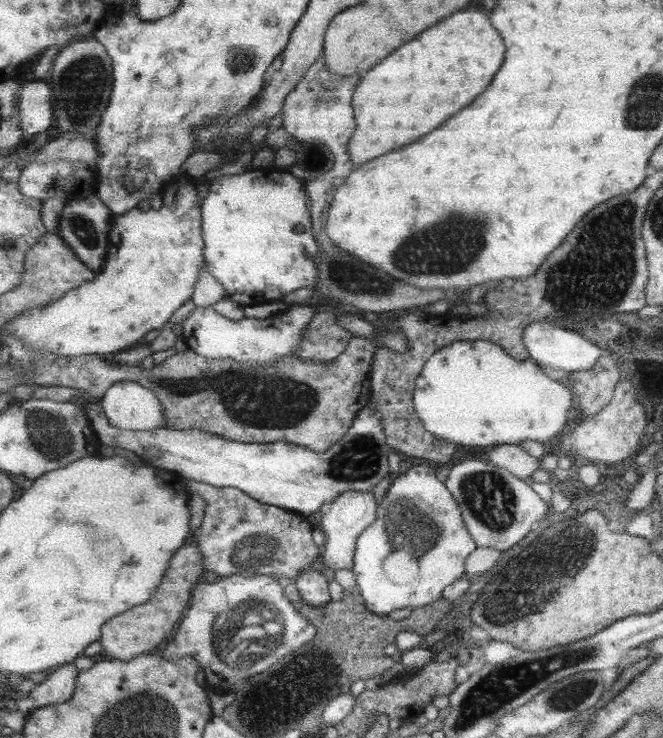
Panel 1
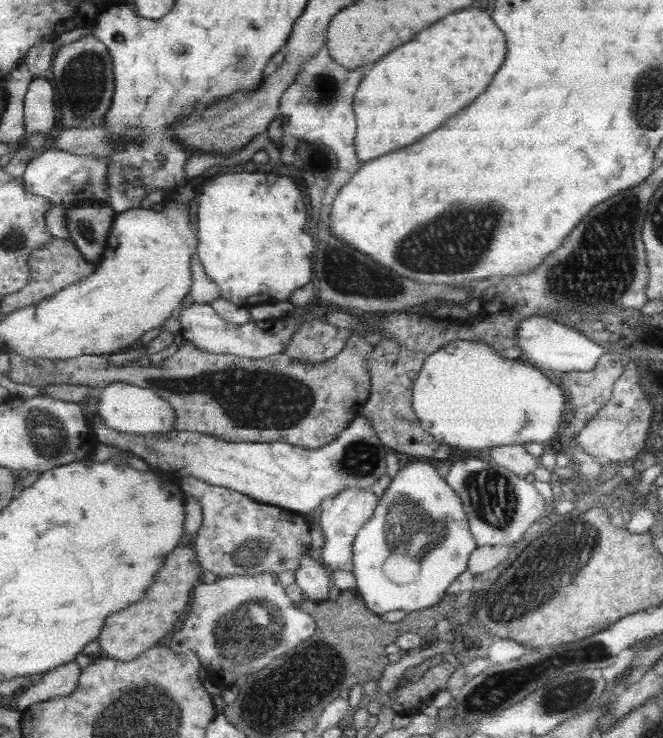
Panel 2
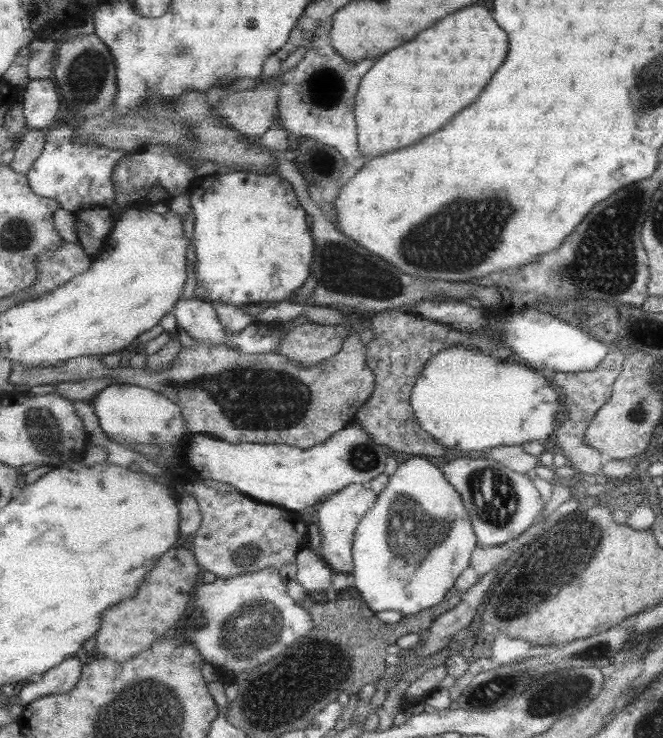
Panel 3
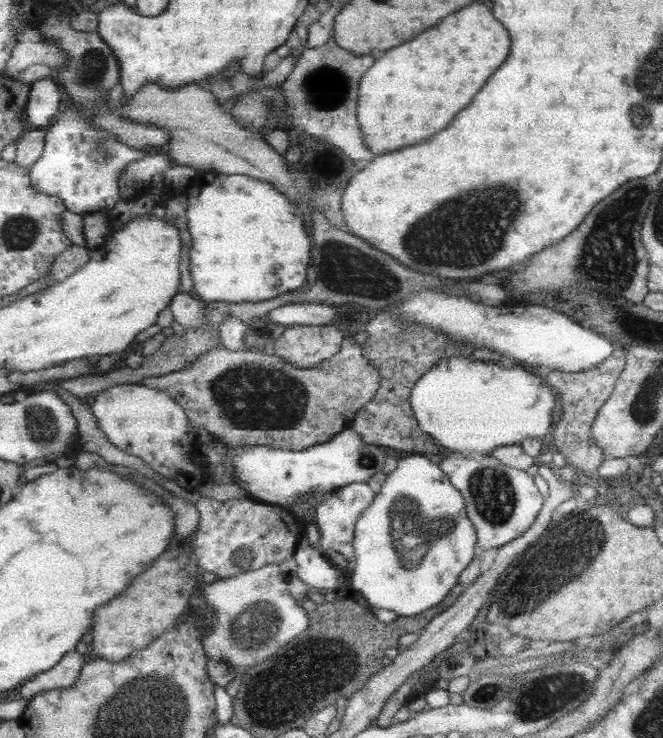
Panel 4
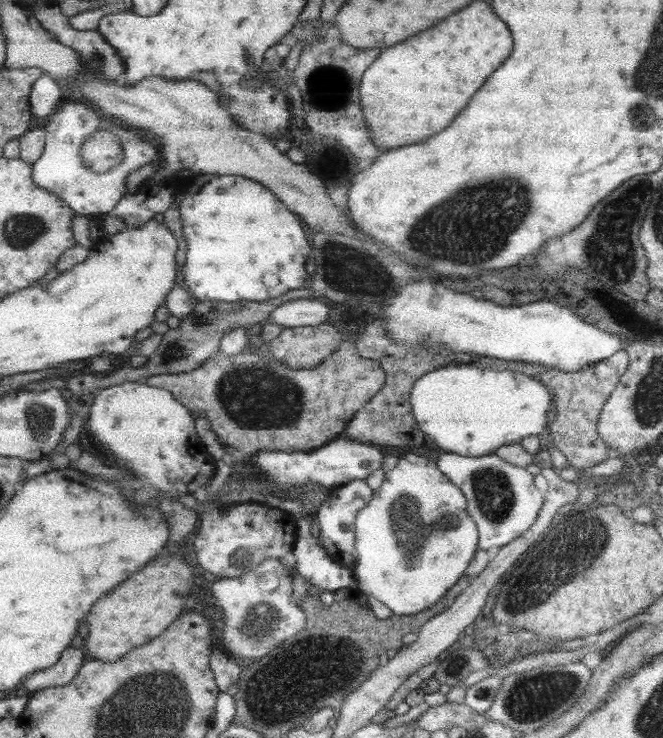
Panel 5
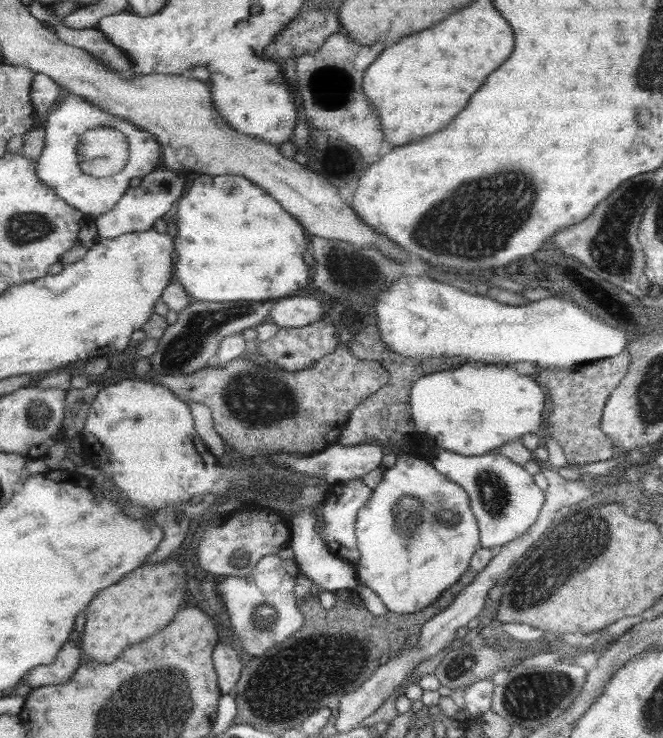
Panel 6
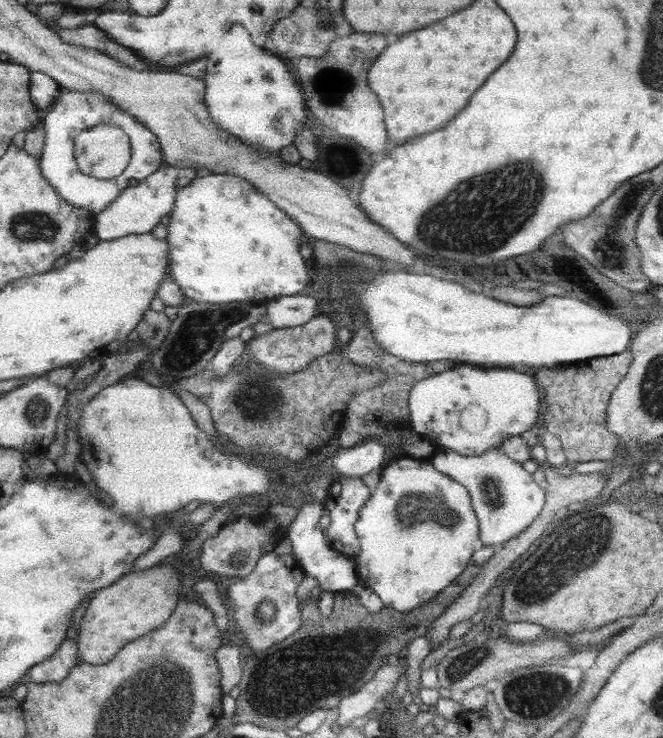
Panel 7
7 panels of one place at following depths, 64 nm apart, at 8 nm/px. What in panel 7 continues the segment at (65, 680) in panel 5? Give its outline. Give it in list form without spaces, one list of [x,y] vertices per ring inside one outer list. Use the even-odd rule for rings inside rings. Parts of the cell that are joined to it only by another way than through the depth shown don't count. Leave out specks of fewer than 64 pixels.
[[[66,638],[50,659],[34,665],[28,672],[30,681],[36,683],[60,682],[70,673],[70,669],[80,662],[75,639]]]

